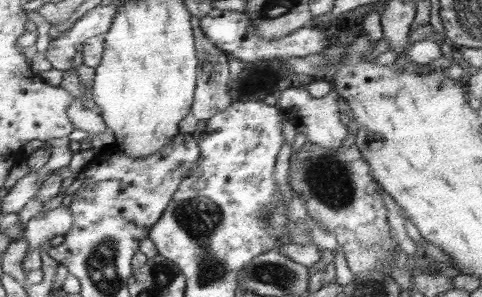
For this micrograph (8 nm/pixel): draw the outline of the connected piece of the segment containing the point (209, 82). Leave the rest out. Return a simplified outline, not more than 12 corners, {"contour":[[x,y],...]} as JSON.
{"contour":[[194,27],[198,79],[190,113],[207,121],[232,103],[228,58]]}

